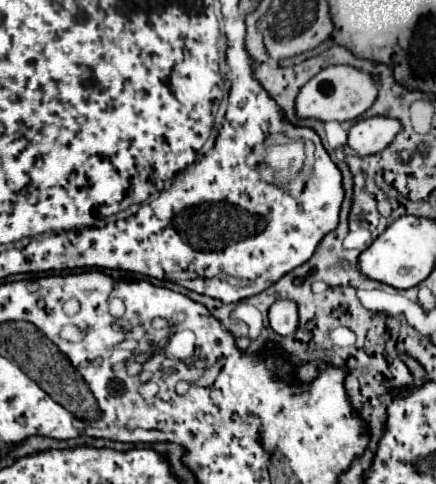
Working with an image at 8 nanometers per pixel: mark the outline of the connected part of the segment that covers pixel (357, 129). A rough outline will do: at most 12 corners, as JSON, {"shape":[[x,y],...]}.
{"shape":[[393,117],[361,119],[347,145],[361,157],[383,151],[401,129]]}

